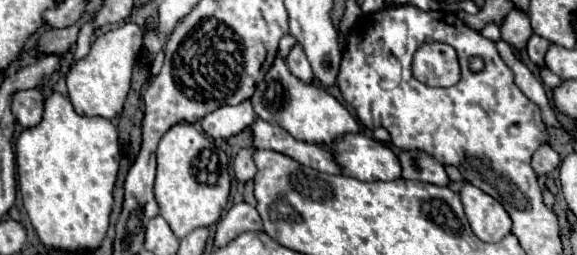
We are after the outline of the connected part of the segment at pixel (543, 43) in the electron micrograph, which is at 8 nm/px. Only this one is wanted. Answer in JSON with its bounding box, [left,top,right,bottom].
[526,35,550,65]

